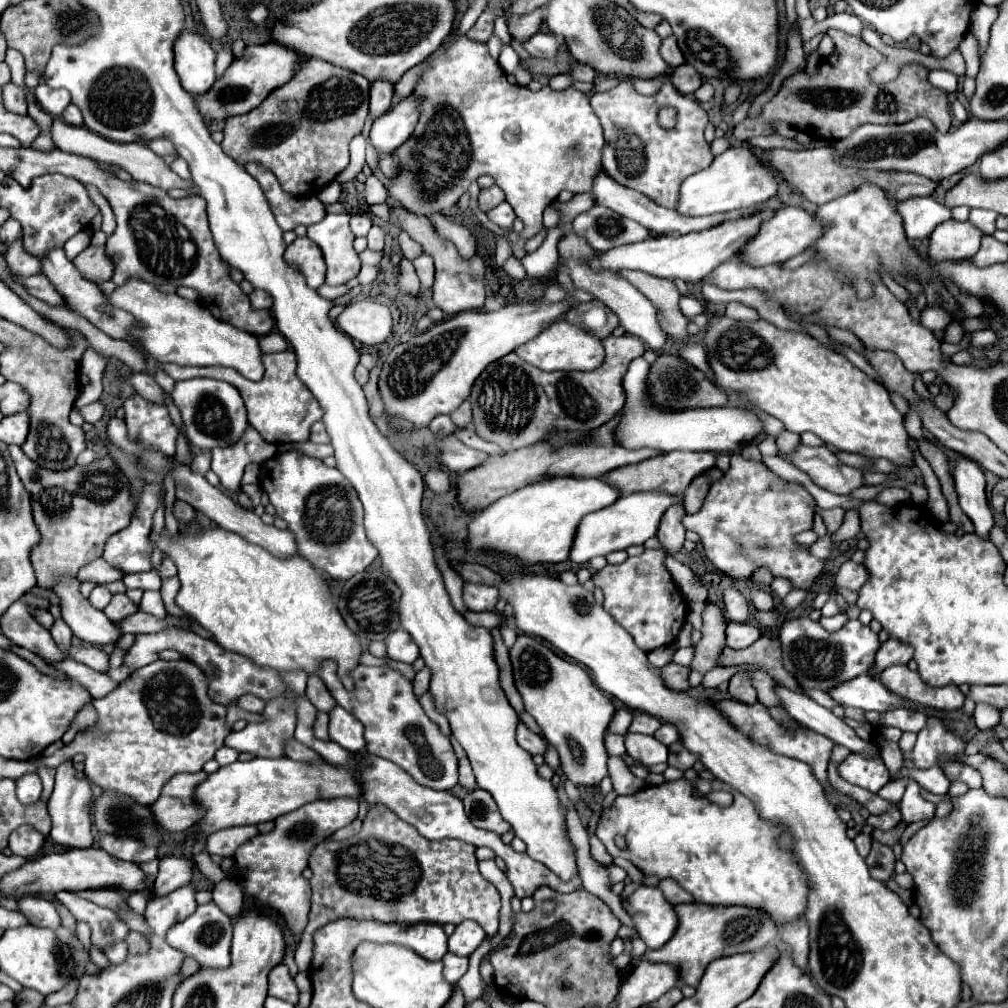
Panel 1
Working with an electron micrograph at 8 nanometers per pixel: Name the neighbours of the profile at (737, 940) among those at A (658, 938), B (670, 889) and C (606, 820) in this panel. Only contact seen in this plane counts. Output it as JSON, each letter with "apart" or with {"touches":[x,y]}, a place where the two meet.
{"A":{"touches":[674,932]},"B":{"touches":[683,902]},"C":{"touches":[741,905]}}

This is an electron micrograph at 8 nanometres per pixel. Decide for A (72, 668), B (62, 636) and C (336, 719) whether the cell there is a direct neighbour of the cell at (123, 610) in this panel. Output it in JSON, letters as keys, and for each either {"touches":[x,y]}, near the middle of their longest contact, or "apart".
{"A":"apart","B":"apart","C":"apart"}

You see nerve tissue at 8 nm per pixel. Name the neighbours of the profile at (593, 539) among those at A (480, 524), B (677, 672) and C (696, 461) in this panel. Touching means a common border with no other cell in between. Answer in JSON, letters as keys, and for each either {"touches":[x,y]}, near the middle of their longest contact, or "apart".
{"A":{"touches":[586,516]},"B":"apart","C":{"touches":[652,490]}}

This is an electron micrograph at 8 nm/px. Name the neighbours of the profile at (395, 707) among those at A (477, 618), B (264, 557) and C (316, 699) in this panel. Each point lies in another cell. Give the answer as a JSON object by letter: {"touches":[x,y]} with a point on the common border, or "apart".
{"A":"apart","B":{"touches":[338,674]},"C":{"touches":[327,688]}}

